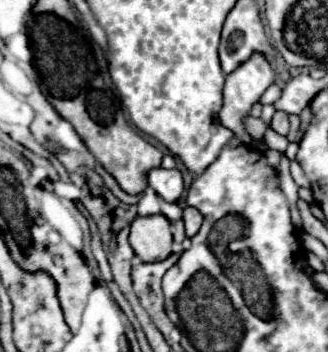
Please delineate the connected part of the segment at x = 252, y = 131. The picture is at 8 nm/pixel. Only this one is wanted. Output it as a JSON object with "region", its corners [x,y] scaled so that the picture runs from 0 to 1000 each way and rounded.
{"region":[[[753,332],[753,344],[747,344],[747,366],[753,366],[753,378],[759,378],[771,395],[796,401],[802,384],[808,384],[808,372],[814,372],[814,355],[808,355],[796,338]]]}

